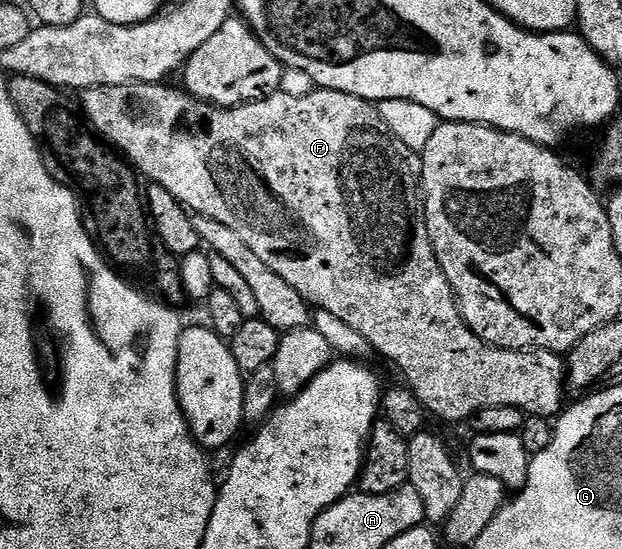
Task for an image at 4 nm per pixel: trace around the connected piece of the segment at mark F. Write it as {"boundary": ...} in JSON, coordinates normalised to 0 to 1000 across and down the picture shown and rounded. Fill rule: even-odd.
{"boundary":[[[204,151],[203,155],[170,155],[169,158],[143,158],[133,168],[129,188],[135,193],[135,209],[143,217],[146,237],[166,259],[178,264],[233,328],[260,337],[280,352],[280,359],[317,393],[330,392],[344,403],[357,403],[368,417],[376,417],[402,454],[460,519],[466,519],[503,561],[537,570],[543,585],[556,585],[568,599],[576,599],[582,614],[592,617],[593,634],[617,652],[625,654],[650,681],[648,696],[670,719],[675,734],[690,758],[703,756],[720,770],[740,770],[757,765],[775,745],[788,745],[788,738],[820,738],[826,745],[839,745],[844,758],[863,756],[868,763],[886,765],[908,747],[910,721],[910,661],[895,641],[850,636],[847,639],[822,639],[812,632],[788,632],[775,623],[749,592],[733,554],[733,536],[717,512],[717,497],[711,497],[711,483],[704,483],[704,468],[698,461],[698,446],[691,439],[688,412],[682,401],[682,357],[678,353],[678,301],[675,282],[659,273],[614,220],[609,200],[587,180],[569,177],[548,166],[523,166],[502,162],[497,173],[457,173],[445,169],[412,188],[392,188],[387,195],[347,195],[341,188],[325,188],[294,162],[270,158],[264,151]]]}

